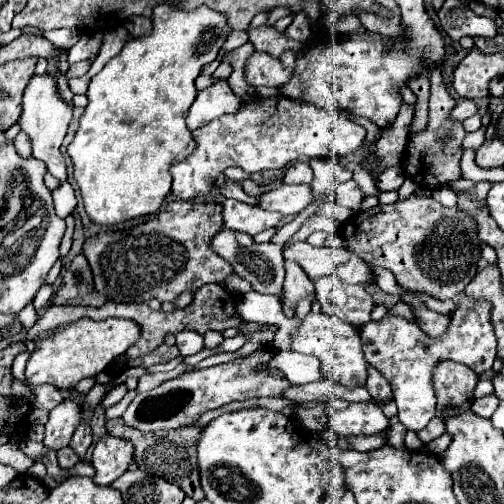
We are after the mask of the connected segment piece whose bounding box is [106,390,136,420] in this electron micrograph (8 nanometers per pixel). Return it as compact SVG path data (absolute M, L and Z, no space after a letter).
M128 390L128 392L124 394L124 398L122 398L118 404L106 408L106 418L108 418L108 420L110 420L110 418L120 418L120 416L124 414L124 410L128 408L128 404L132 402L134 396L136 396L136 392L134 392L134 390Z

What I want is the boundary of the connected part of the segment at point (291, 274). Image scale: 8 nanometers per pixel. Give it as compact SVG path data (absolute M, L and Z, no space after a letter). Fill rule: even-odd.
M286 262L286 280L284 280L284 302L282 310L284 316L292 318L296 312L296 306L302 298L314 296L314 282L302 272L302 268L294 262Z

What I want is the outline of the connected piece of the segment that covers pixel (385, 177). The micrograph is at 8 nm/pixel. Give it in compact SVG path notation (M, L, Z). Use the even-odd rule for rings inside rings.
M400 166L387 168L375 179L379 191L397 191L404 182L404 171Z

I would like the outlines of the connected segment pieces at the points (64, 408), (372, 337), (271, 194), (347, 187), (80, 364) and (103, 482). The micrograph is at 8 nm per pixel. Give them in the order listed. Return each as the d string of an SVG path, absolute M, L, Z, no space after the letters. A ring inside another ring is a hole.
M74 400L60 402L54 410L50 410L44 444L54 450L68 446L68 442L76 430L76 424L80 422L80 416L82 416L82 408L78 402L74 402Z
M460 298L452 314L448 332L442 338L426 336L416 322L400 316L384 316L380 322L368 322L360 330L364 358L378 368L392 386L392 396L398 404L398 420L406 430L420 432L436 416L436 398L432 390L432 366L438 360L454 360L472 368L478 376L492 370L496 358L496 336L490 324L490 302Z
M282 182L280 186L260 194L258 206L264 210L276 210L276 212L288 216L288 214L302 212L312 202L312 198L314 196L310 192L310 186Z
M348 180L348 182L342 182L338 188L336 188L336 202L340 206L346 206L346 208L358 208L360 206L360 200L364 198L364 194L360 192L358 184L354 180Z
M80 318L78 322L58 328L52 338L42 338L28 358L26 380L32 386L54 384L60 390L74 388L82 378L96 376L106 370L116 356L124 354L136 342L136 338L140 338L140 326L134 320L106 318L96 322L90 318Z
M104 434L92 452L92 466L96 468L94 482L100 486L110 486L118 476L122 476L132 462L134 446L124 438L114 438Z

